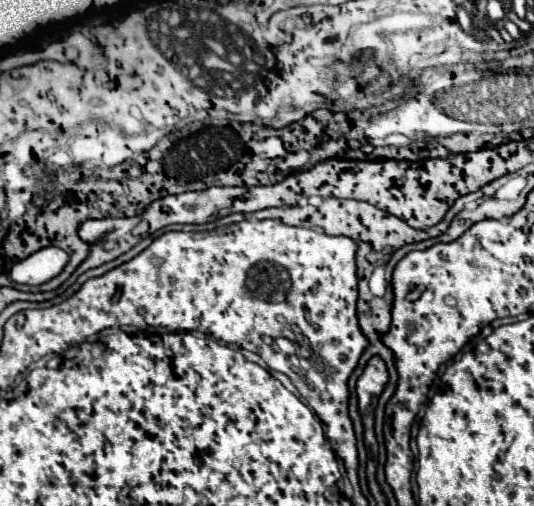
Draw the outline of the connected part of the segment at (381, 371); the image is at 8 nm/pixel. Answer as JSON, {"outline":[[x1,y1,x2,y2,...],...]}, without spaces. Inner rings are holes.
{"outline":[[372,357,362,373,362,377,356,383,358,393,358,407,364,419,364,431,366,431,366,445,370,449,378,449,376,435,374,435,374,411,378,405,378,399,388,383,388,369,384,359]]}

